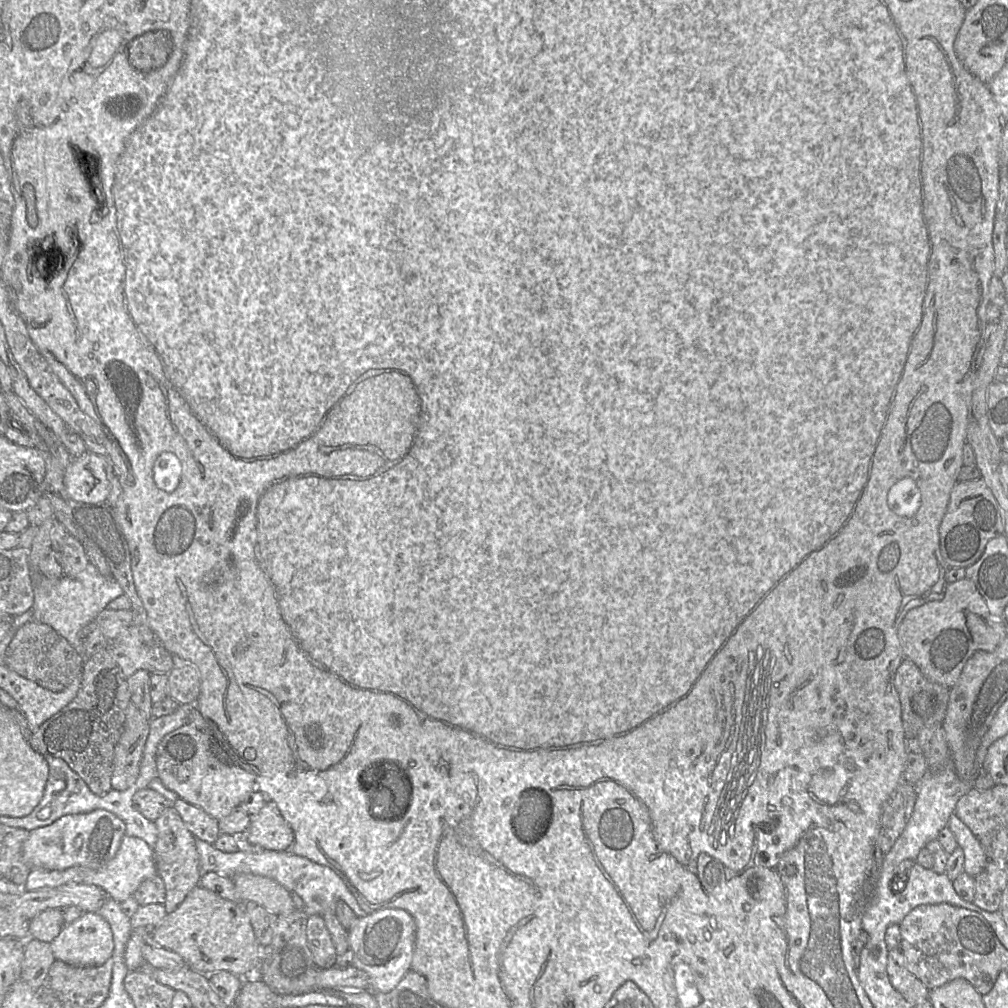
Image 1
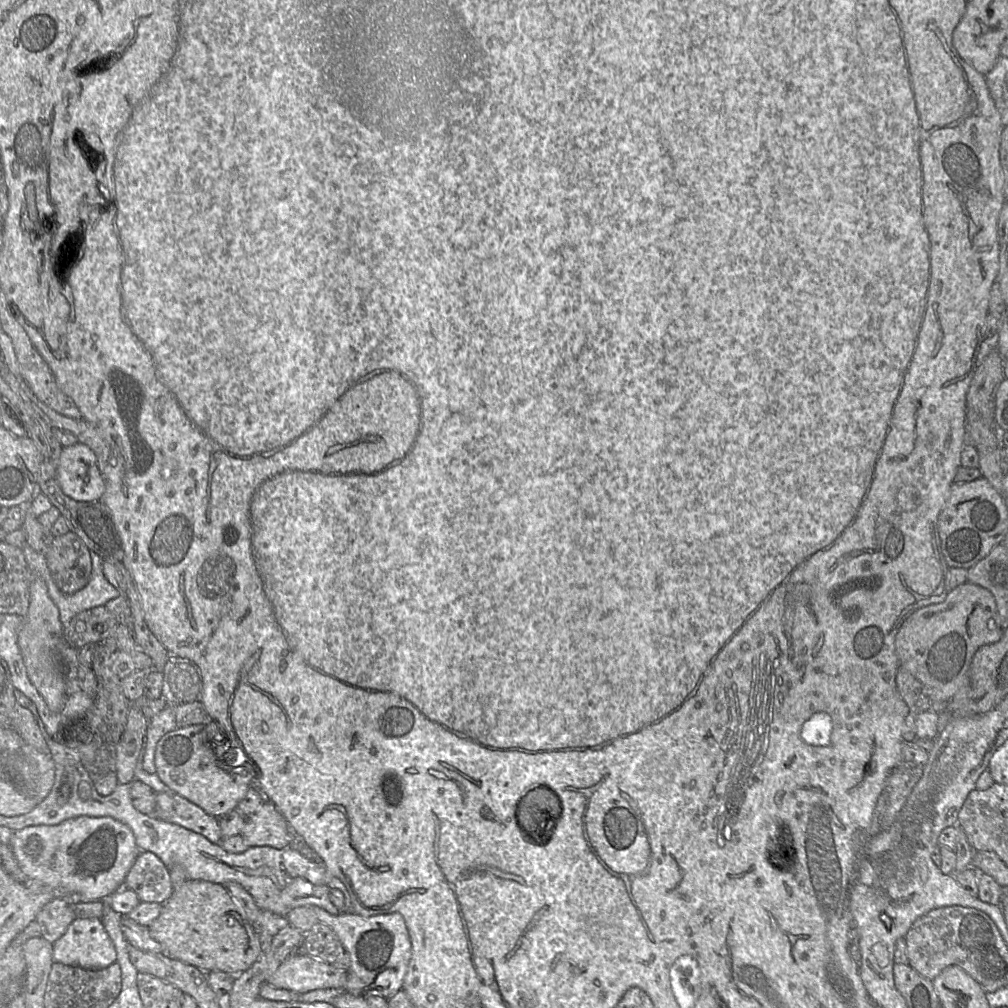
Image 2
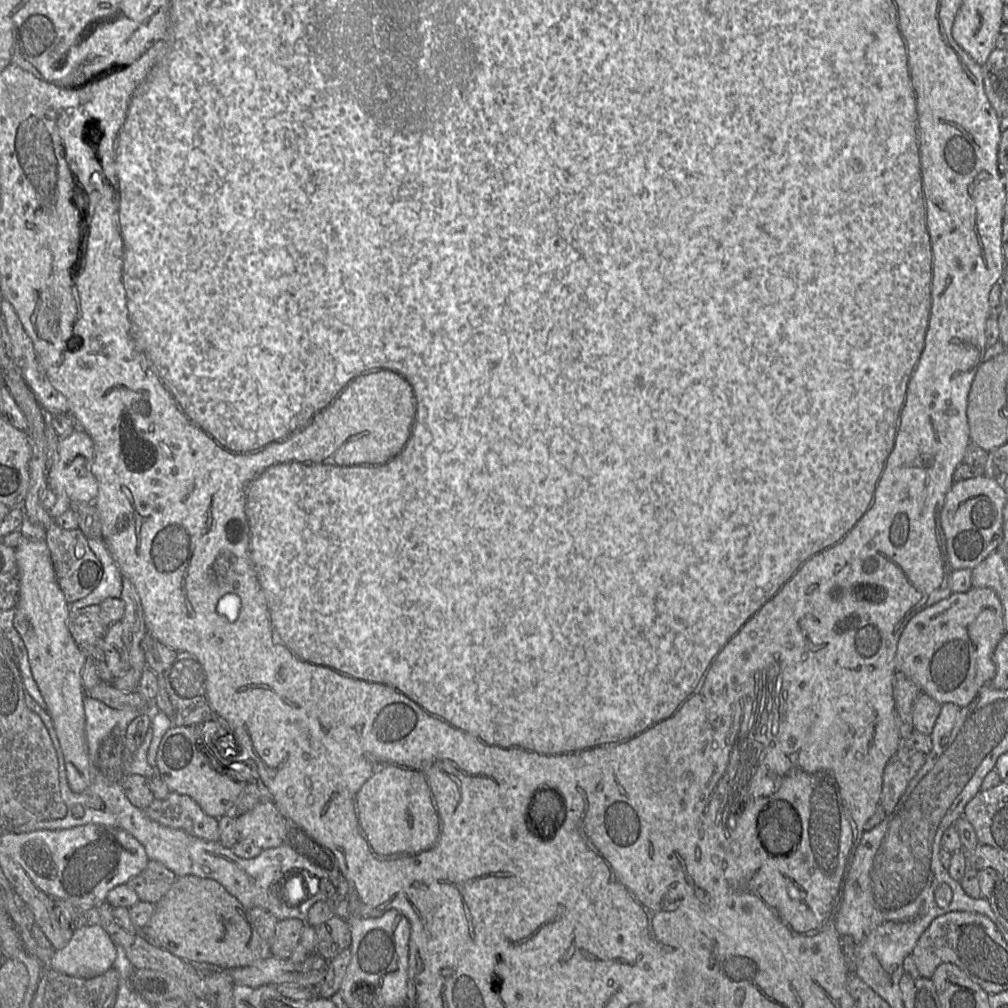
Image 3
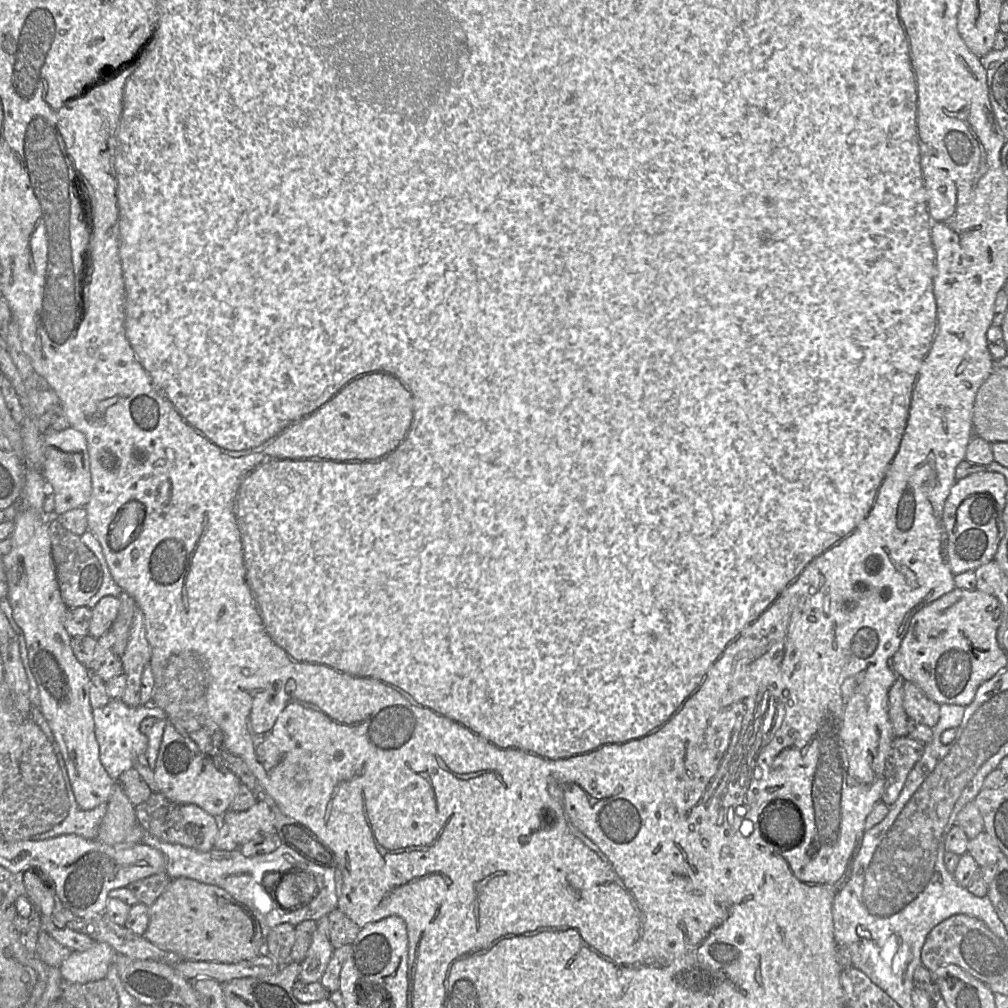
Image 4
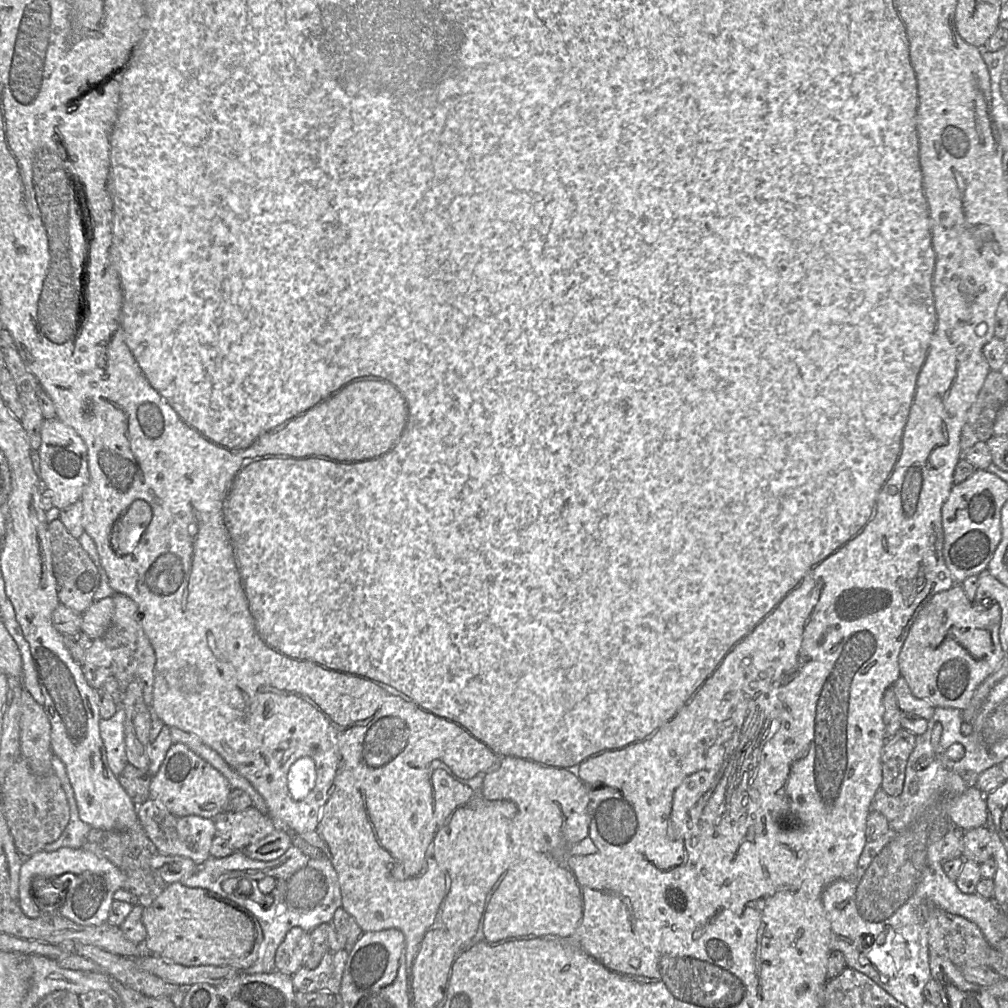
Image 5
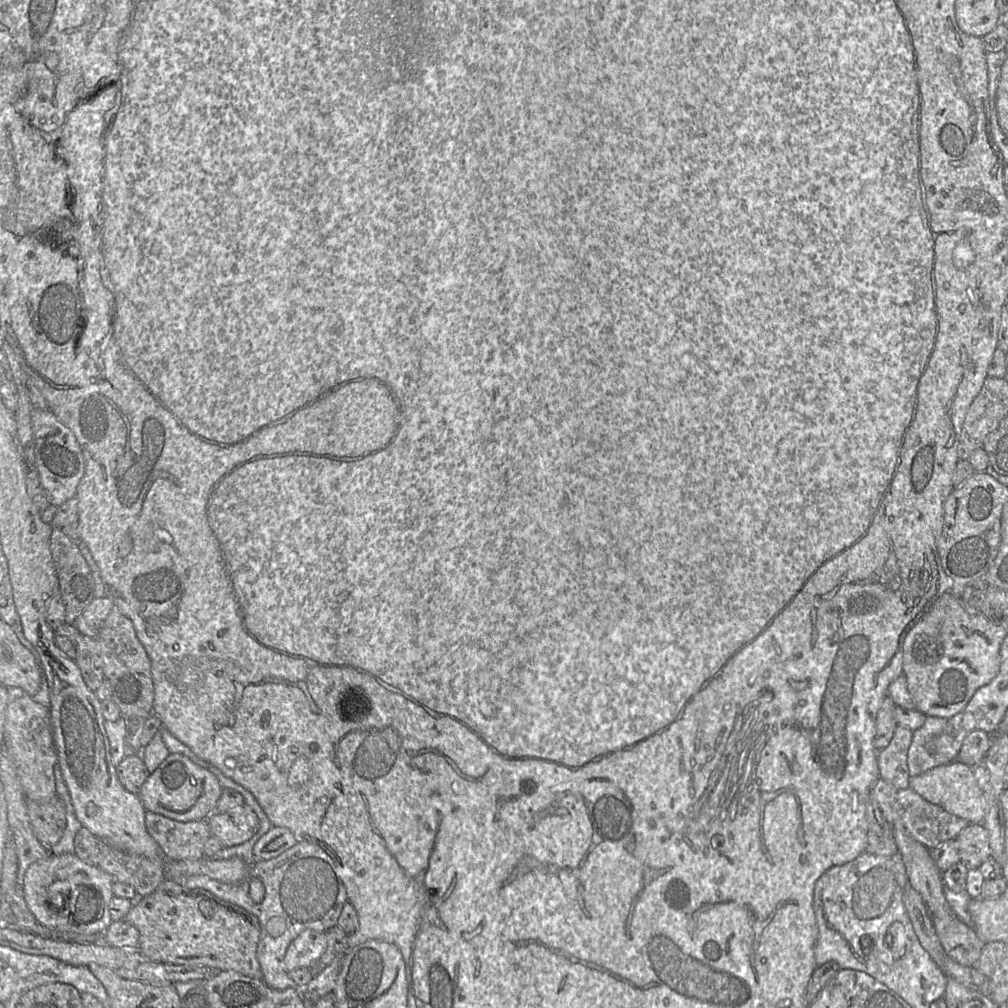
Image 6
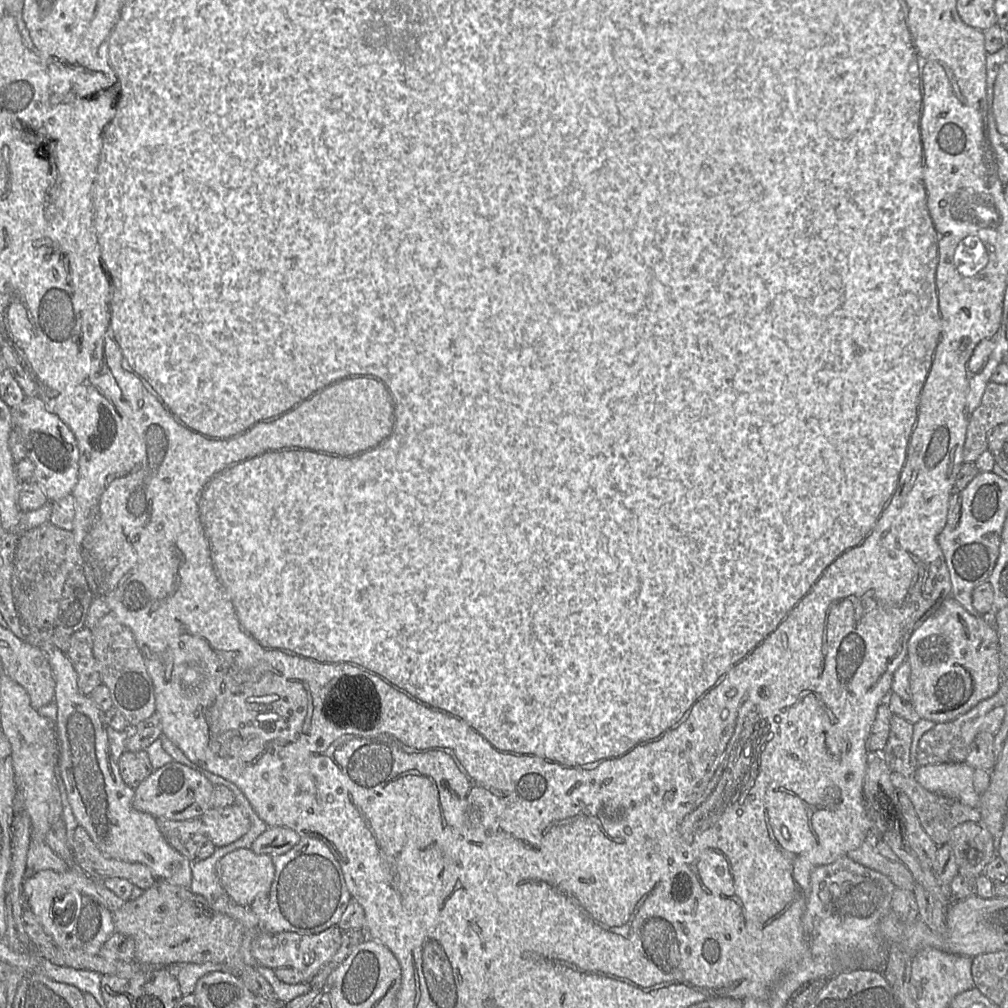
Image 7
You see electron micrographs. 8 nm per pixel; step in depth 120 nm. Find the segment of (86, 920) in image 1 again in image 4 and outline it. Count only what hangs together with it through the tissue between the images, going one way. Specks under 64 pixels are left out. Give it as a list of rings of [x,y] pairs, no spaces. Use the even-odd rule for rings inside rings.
[[[95,942],[86,951],[72,951],[59,966],[62,978],[69,983],[81,984],[103,979],[115,955],[113,947],[106,942]]]

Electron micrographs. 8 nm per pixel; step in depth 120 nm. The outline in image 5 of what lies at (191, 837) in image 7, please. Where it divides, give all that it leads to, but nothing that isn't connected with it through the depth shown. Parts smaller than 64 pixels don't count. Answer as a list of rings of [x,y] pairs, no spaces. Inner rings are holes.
[[[151,798],[137,805],[137,816],[139,824],[159,853],[188,857],[197,865],[202,864],[211,857],[210,847],[216,835],[214,819],[196,815],[178,817],[171,814],[163,805]]]

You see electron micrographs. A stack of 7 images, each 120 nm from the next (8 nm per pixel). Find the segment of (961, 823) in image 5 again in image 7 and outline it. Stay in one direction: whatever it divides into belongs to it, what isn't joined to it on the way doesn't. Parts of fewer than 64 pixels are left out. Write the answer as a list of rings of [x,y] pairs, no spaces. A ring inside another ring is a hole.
[[[963,762],[920,766],[915,769],[913,777],[930,792],[979,808],[981,795],[974,789],[973,774],[974,768]]]

